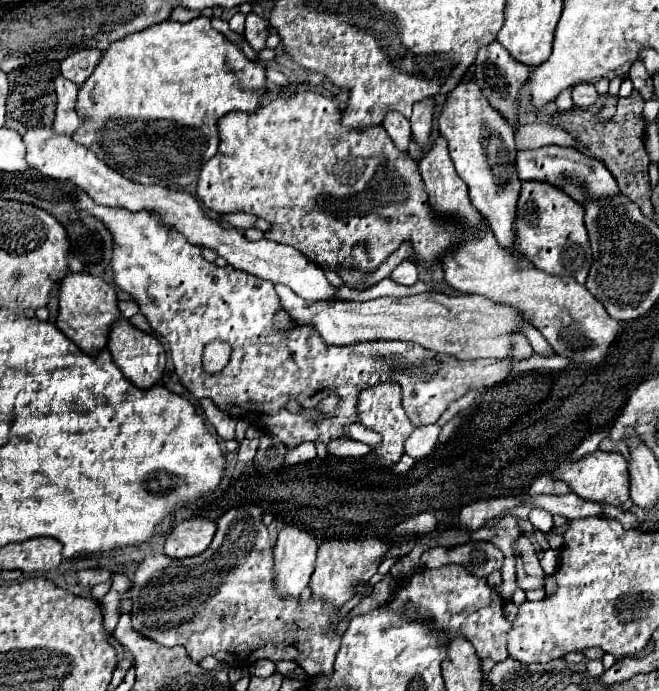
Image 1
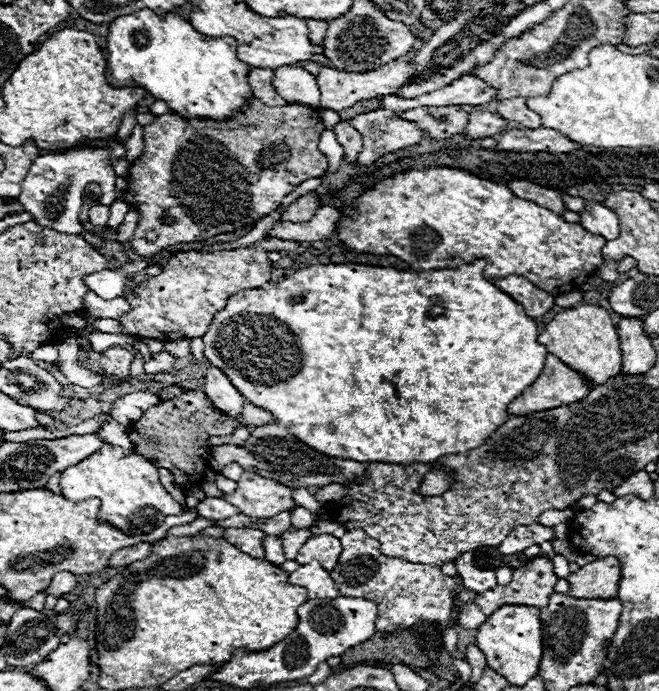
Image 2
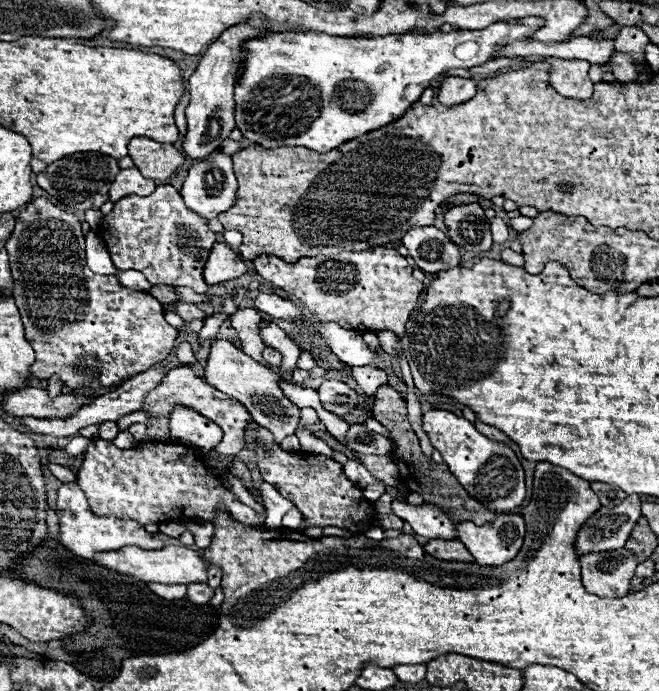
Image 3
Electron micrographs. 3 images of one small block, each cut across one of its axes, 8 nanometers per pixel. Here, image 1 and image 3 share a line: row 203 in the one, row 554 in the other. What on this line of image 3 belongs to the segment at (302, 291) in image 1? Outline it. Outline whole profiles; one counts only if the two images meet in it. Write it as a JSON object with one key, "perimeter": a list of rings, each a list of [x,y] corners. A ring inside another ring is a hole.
{"perimeter":[[[124,546],[122,550],[98,552],[94,558],[100,566],[114,570],[124,576],[132,576],[142,582],[160,582],[160,584],[190,584],[190,582],[206,582],[208,564],[202,556],[184,546],[164,546],[160,550],[144,550],[138,546]]]}

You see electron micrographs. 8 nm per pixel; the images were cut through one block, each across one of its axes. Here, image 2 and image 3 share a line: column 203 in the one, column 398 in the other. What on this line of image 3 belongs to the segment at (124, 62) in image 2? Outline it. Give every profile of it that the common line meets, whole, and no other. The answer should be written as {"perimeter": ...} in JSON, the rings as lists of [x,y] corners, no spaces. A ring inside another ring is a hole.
{"perimeter":[[[528,16],[528,18],[520,18],[520,20],[508,20],[508,22],[496,22],[496,24],[490,24],[488,28],[482,28],[482,30],[454,30],[454,32],[430,32],[430,34],[424,34],[424,32],[406,32],[406,34],[390,34],[390,36],[382,36],[382,38],[374,38],[374,36],[362,36],[362,38],[346,38],[346,36],[330,36],[330,34],[324,34],[324,32],[278,32],[278,34],[268,34],[264,38],[256,38],[256,40],[250,40],[246,42],[244,50],[246,50],[246,60],[244,60],[244,68],[242,68],[242,80],[236,84],[236,128],[244,134],[244,138],[260,144],[260,146],[266,146],[266,148],[280,148],[280,146],[306,146],[310,150],[316,150],[316,152],[330,152],[334,150],[336,146],[348,142],[348,140],[354,140],[366,132],[372,132],[372,130],[378,130],[386,124],[390,124],[392,120],[398,120],[400,116],[406,114],[406,110],[418,102],[420,94],[430,86],[430,82],[444,74],[446,70],[452,70],[452,68],[474,68],[474,66],[480,66],[492,58],[496,58],[496,54],[510,42],[516,42],[516,40],[528,40],[540,26],[542,26],[542,18],[534,18],[534,16]],[[470,42],[476,44],[476,52],[474,54],[466,54],[466,50],[462,50],[464,54],[460,54],[460,46],[468,46]]]}

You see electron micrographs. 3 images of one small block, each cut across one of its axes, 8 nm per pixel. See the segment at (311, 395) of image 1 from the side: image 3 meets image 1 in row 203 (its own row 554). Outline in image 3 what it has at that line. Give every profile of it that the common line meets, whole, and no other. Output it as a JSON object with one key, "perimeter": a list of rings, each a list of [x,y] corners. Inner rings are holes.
{"perimeter":[[[62,484],[62,488],[58,490],[58,498],[56,498],[56,506],[60,510],[56,510],[58,520],[60,520],[60,534],[58,534],[58,542],[64,544],[70,552],[74,552],[76,556],[82,558],[94,558],[94,554],[98,550],[120,550],[122,546],[142,546],[144,550],[158,550],[164,544],[156,538],[152,538],[142,524],[130,520],[130,518],[116,518],[116,516],[98,516],[88,508],[86,496],[80,490],[78,484]]]}

